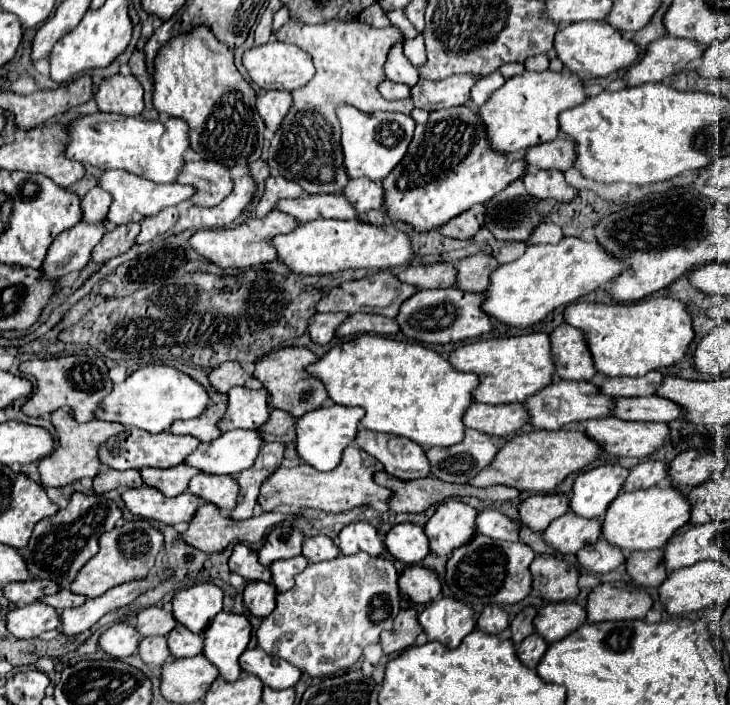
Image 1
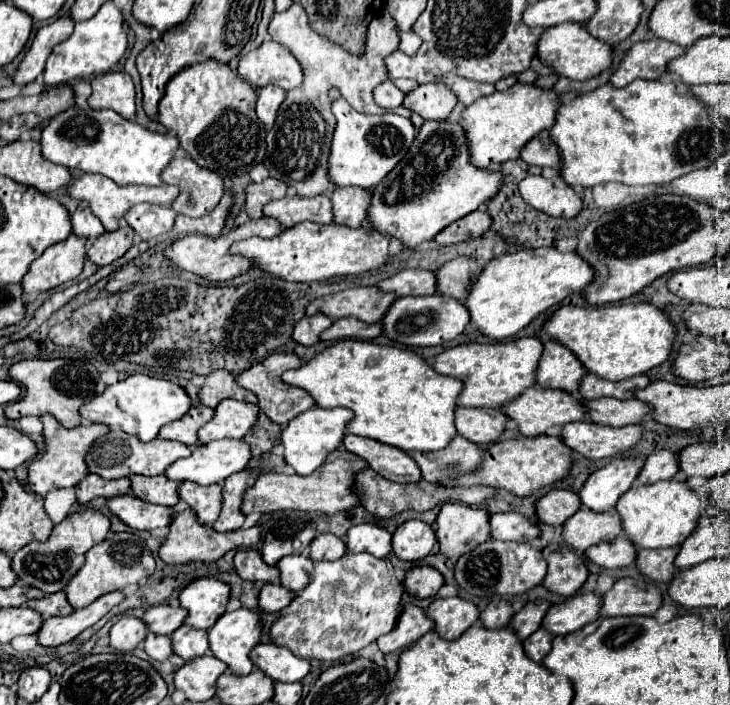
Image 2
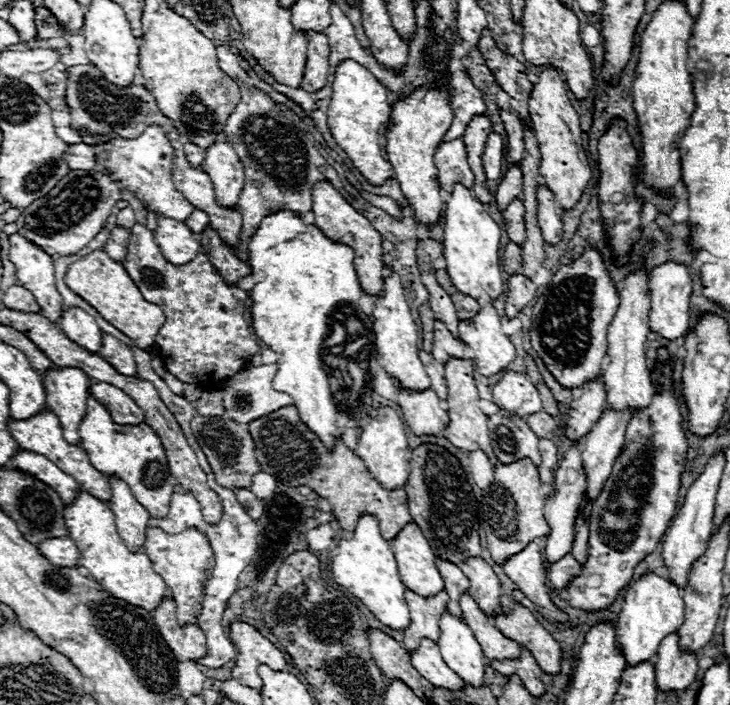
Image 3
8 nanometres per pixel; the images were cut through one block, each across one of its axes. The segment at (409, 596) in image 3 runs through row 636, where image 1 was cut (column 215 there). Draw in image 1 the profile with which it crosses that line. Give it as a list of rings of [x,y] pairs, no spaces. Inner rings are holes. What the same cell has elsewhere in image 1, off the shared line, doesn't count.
[[[224,402],[208,404],[208,408],[200,416],[174,422],[170,426],[170,432],[172,434],[188,434],[188,436],[198,438],[200,442],[212,442],[220,436],[220,430],[216,430],[216,422],[224,416],[224,410],[226,410]]]

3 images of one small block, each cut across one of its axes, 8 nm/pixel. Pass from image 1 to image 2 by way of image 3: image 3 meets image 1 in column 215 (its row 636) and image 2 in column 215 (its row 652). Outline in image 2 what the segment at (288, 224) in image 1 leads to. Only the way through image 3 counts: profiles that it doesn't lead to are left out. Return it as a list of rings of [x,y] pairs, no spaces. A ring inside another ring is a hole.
[[[258,218],[256,222],[254,220],[248,220],[246,224],[238,226],[238,228],[232,228],[230,232],[226,234],[220,234],[216,238],[208,238],[208,236],[184,236],[184,238],[178,238],[176,242],[172,242],[170,246],[166,246],[162,250],[162,254],[172,262],[176,264],[180,270],[186,270],[186,272],[192,272],[208,282],[226,282],[230,278],[236,278],[238,274],[244,274],[250,270],[250,262],[246,258],[236,258],[228,252],[228,248],[238,242],[238,240],[246,240],[246,238],[252,238],[252,236],[258,236],[258,238],[272,238],[274,234],[280,234],[282,232],[282,226],[280,222],[274,222],[274,218]]]

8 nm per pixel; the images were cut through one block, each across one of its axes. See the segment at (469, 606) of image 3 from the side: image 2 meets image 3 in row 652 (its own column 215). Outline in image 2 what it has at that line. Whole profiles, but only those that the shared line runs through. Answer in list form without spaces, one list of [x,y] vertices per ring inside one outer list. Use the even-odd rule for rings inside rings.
[[[182,482],[178,486],[178,496],[196,514],[202,526],[212,526],[216,514],[220,514],[220,486],[192,486],[192,482]]]

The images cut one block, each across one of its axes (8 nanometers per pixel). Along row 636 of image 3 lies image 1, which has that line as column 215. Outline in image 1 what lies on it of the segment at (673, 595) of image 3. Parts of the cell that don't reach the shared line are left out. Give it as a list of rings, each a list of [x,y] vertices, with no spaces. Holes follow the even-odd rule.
[[[220,612],[220,614],[216,614],[216,618],[204,630],[204,656],[212,664],[218,666],[220,676],[226,678],[228,682],[234,682],[242,674],[238,658],[246,650],[246,646],[250,642],[250,636],[252,636],[252,626],[250,626],[248,618],[242,616],[242,614],[232,614],[232,612]]]

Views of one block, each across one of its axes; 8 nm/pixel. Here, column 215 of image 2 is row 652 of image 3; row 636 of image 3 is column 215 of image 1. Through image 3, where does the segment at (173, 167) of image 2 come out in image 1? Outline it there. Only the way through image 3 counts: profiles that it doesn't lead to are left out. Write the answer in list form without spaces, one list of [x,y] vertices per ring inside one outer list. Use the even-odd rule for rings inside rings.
[[[208,160],[186,162],[180,168],[176,182],[188,184],[196,190],[196,194],[192,194],[190,198],[192,206],[216,206],[232,192],[228,168]]]

